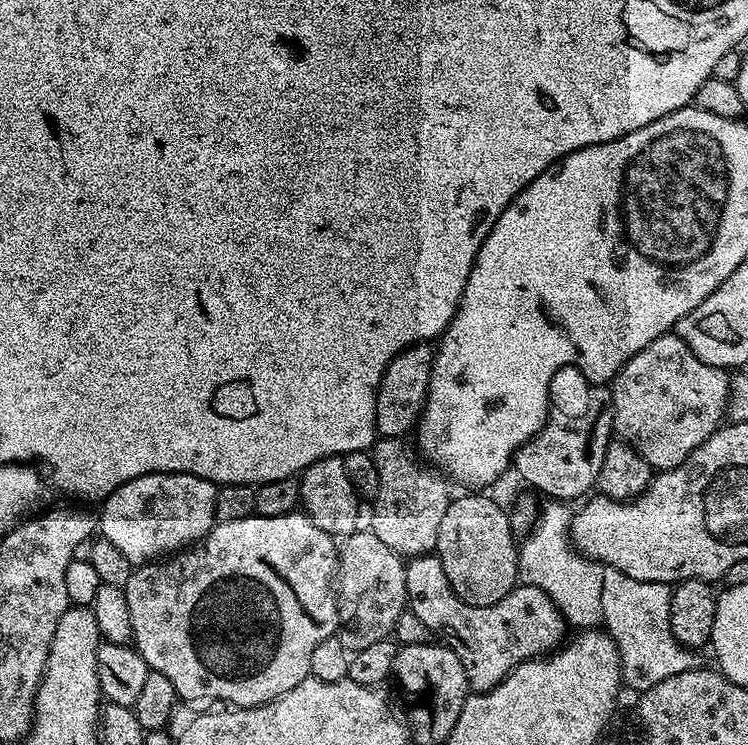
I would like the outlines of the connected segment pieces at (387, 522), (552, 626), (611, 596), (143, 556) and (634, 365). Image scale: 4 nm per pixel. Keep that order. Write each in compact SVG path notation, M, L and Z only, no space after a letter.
M380 438L371 449L370 455L376 459L380 485L376 488L376 501L372 504L370 530L401 558L427 556L436 551L438 529L442 527L442 518L450 499L449 485L415 455L412 457L400 443L396 438Z
M521 583L510 594L506 594L506 599L512 600L512 620L508 620L508 636L492 636L492 632L496 632L496 628L488 628L488 612L492 612L492 604L481 608L468 604L468 612L476 612L476 632L480 632L480 636L476 636L476 656L468 654L465 646L450 633L440 636L441 641L449 643L449 648L458 654L463 670L466 671L468 687L473 693L490 691L525 660L535 660L549 650L559 649L565 639L565 616L560 612L560 607L542 590L538 590L533 584Z
M605 567L602 574L602 606L607 631L615 640L620 651L622 680L633 688L636 694L645 692L658 682L666 682L666 678L674 678L674 674L682 674L686 670L697 667L693 653L683 648L674 638L670 628L670 602L672 588L658 582L635 580L622 570Z
M147 472L144 476L134 478L130 482L126 482L122 486L118 486L118 490L114 490L114 494L110 494L103 500L101 512L98 512L98 532L103 539L114 542L114 546L118 546L118 550L122 550L122 554L126 554L126 558L133 566L139 566L149 562L159 561L161 558L167 557L169 554L175 554L181 550L187 549L189 546L201 541L209 532L212 531L216 519L216 494L218 488L213 481L195 476L189 472Z
M675 334L659 336L630 358L610 382L612 426L615 435L636 449L649 469L676 468L721 427L730 403L730 376L725 369L702 362Z

